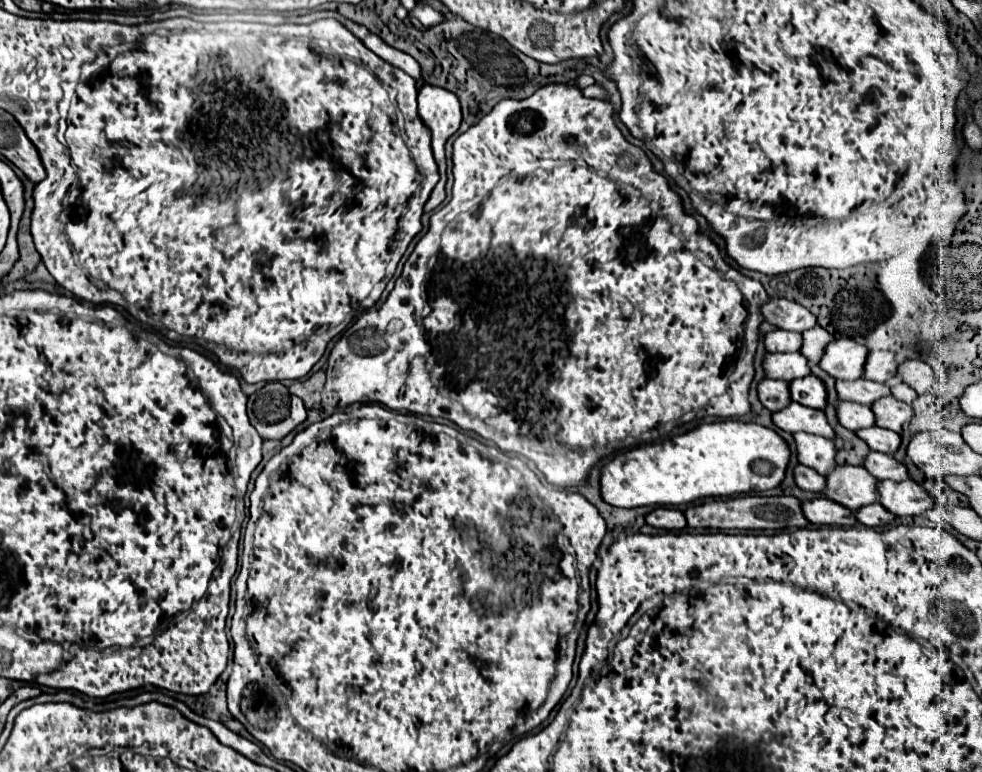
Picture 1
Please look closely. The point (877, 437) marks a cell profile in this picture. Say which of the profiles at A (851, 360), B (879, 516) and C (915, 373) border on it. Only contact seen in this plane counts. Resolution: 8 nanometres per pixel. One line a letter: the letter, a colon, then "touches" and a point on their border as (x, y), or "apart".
A: apart
B: apart
C: apart

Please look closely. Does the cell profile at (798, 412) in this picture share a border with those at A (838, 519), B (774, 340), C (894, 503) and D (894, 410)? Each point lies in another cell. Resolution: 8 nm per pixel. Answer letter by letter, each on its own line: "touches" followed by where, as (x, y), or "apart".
A: apart
B: apart
C: apart
D: apart

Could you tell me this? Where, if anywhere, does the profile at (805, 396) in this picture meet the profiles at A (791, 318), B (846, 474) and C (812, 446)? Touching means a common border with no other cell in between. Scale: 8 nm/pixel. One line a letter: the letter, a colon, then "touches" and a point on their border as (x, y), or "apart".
A: apart
B: apart
C: apart

